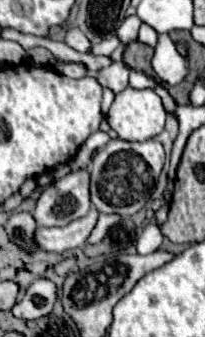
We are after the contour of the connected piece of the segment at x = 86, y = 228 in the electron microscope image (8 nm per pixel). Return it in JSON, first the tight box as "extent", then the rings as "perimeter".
{"extent":[35,209,99,253],"perimeter":[[[89,209],[89,213],[77,221],[71,221],[65,227],[39,227],[35,233],[35,241],[41,249],[45,251],[55,251],[55,253],[63,253],[75,247],[83,247],[89,239],[89,233],[95,229],[99,219],[97,209]]]}

